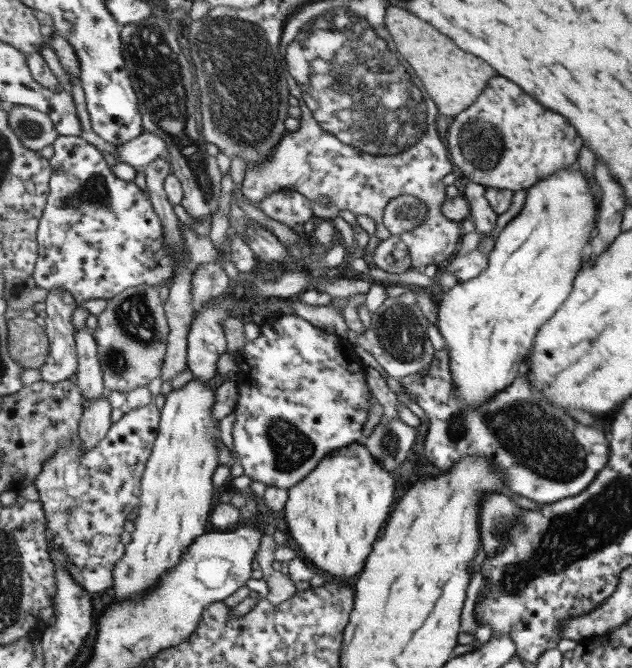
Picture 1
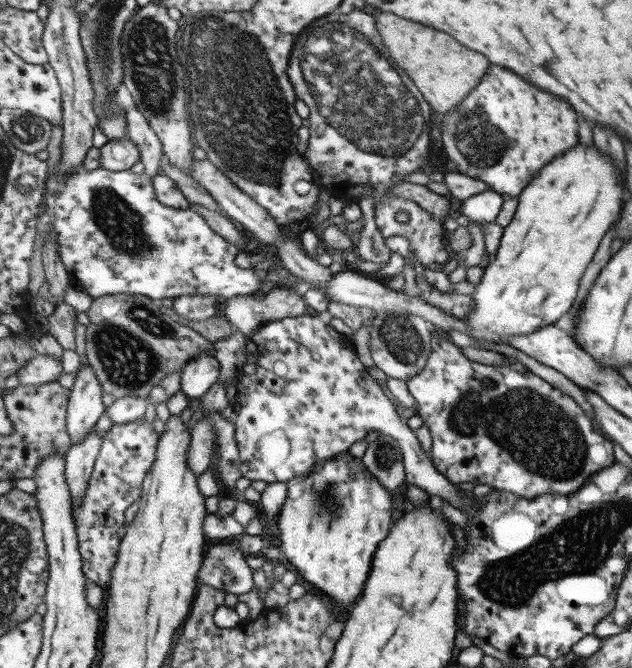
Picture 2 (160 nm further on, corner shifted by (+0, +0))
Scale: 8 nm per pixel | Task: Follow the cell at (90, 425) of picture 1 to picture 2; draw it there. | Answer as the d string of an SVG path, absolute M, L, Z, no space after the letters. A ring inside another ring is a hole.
M93 429L86 440L72 445L67 454L64 455L66 479L70 486L72 500L84 501L96 460L100 455L103 439L104 437L101 437Z

